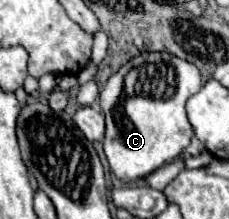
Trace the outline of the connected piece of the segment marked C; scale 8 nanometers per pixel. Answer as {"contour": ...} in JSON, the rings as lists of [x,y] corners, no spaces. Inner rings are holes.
{"contour":[[[142,53],[108,79],[100,91],[100,109],[106,115],[104,153],[120,181],[142,179],[156,167],[174,161],[186,149],[194,133],[186,119],[184,103],[200,87],[200,71],[192,63],[168,53]],[[130,73],[136,73],[136,81],[132,89],[126,89]]]}

